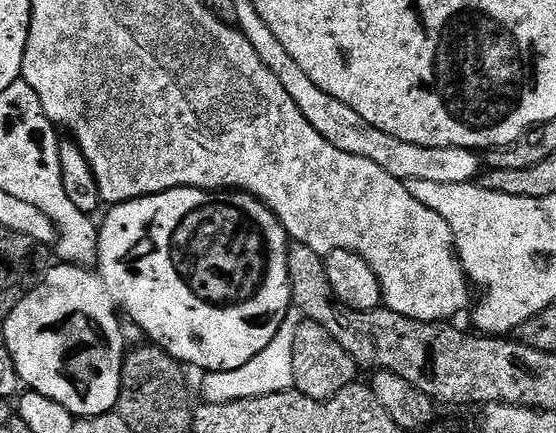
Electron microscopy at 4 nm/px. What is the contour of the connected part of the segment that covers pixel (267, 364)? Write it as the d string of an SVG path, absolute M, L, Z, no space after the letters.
M293 306L289 308L278 334L274 334L270 346L266 346L266 350L250 358L246 366L238 366L238 370L225 372L204 372L204 381L200 384L203 399L209 404L229 404L235 400L289 391L294 385L294 334L298 334L300 323L300 311Z

